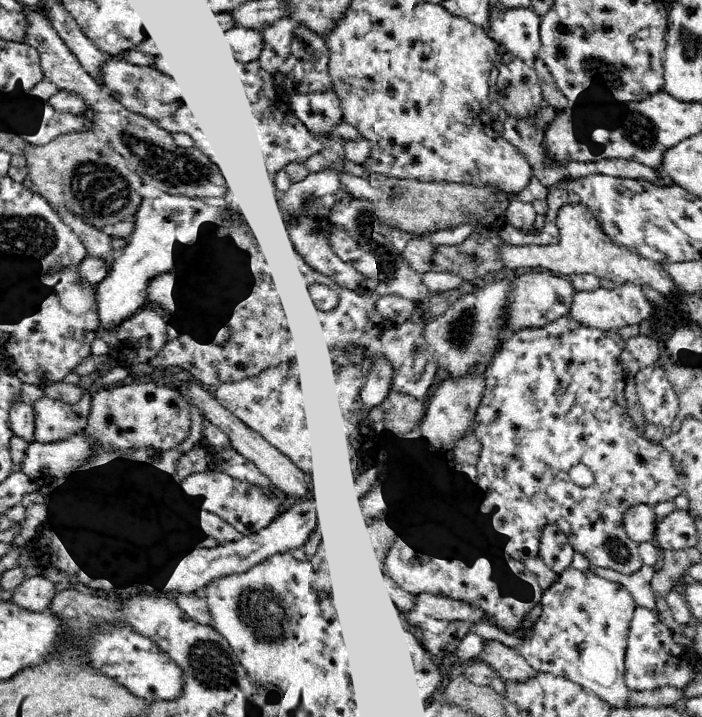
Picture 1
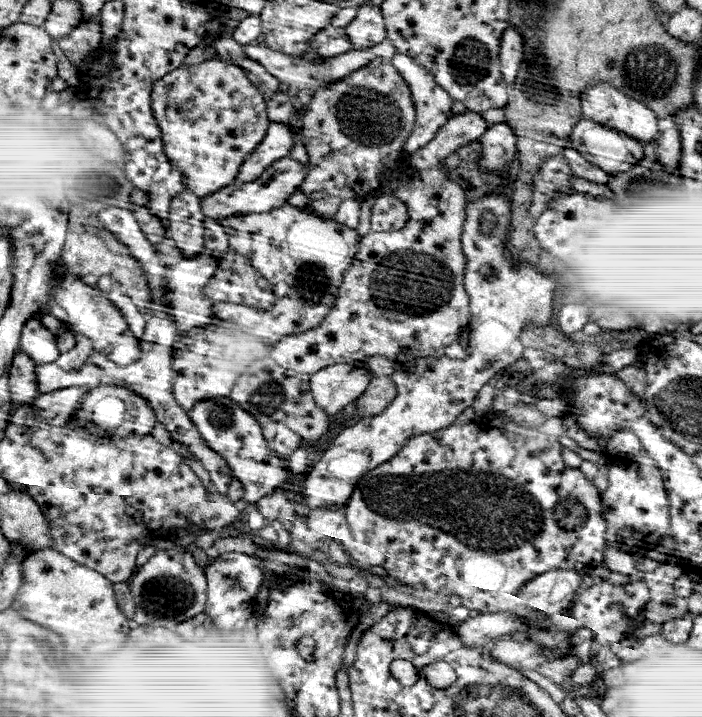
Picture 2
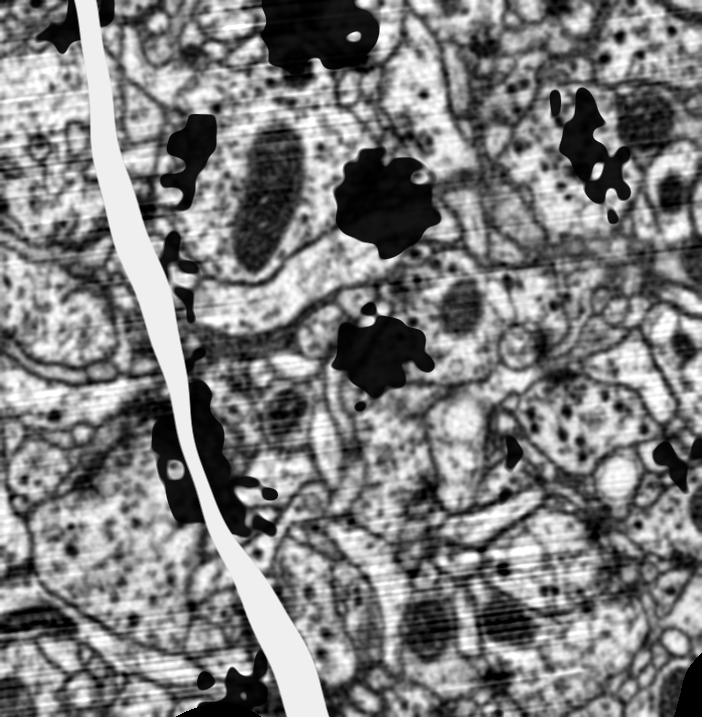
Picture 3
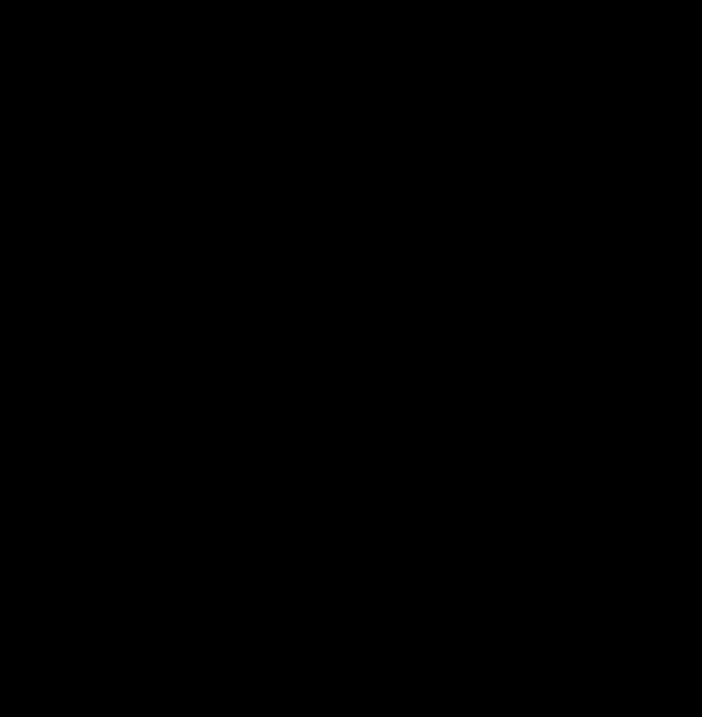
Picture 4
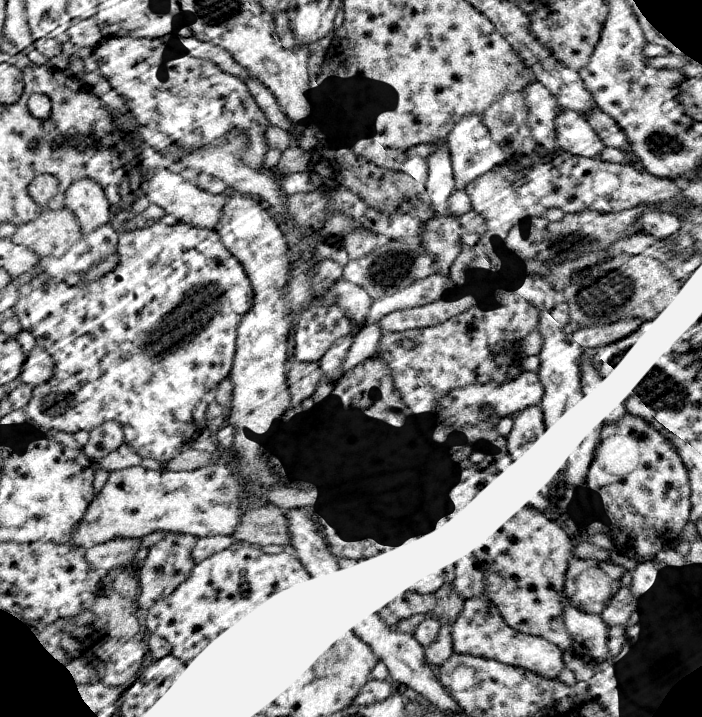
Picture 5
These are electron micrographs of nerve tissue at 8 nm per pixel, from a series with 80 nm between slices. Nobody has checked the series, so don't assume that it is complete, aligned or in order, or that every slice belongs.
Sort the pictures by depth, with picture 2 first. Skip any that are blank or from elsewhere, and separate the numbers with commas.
2, 3, 5, 1

